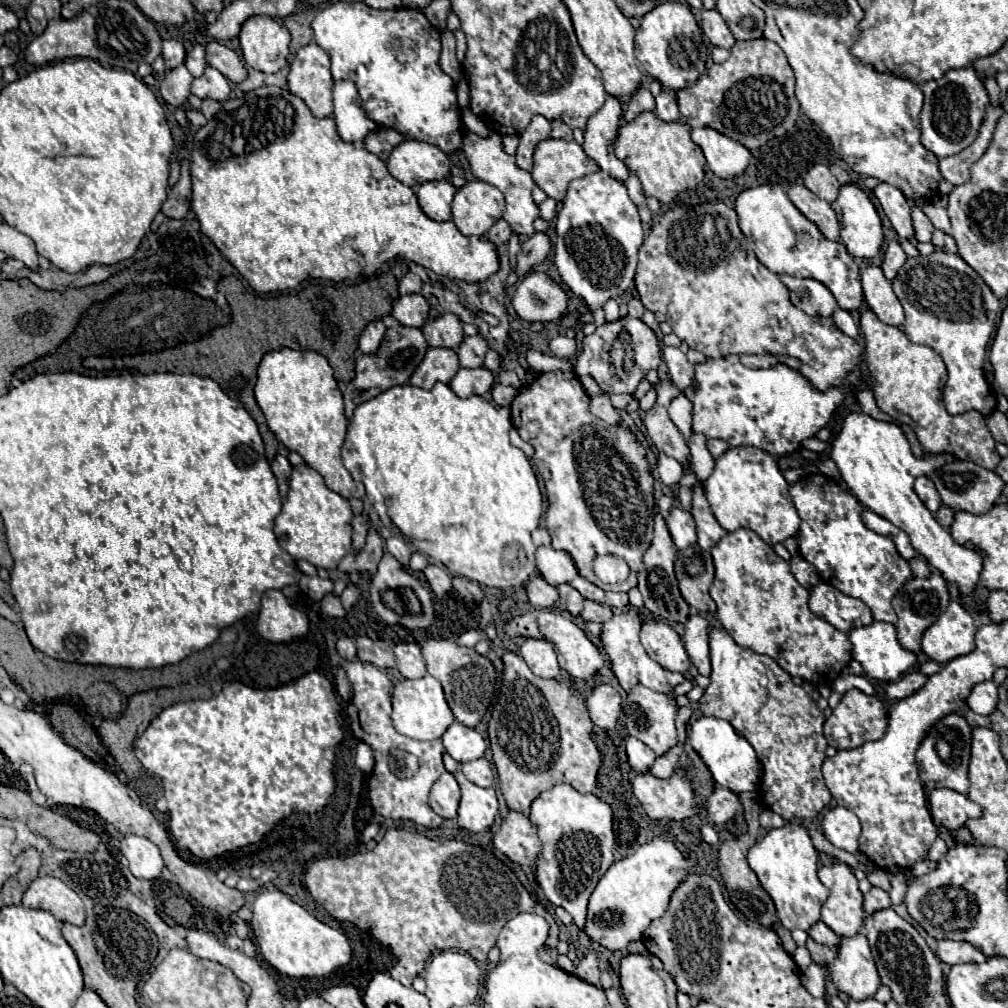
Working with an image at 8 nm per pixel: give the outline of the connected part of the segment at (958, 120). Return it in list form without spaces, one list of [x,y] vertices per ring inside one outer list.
[[[972,66],[960,70],[948,70],[940,80],[922,84],[924,108],[920,112],[922,144],[932,150],[938,158],[954,156],[970,146],[978,134],[984,118],[984,108],[990,102],[988,92]]]

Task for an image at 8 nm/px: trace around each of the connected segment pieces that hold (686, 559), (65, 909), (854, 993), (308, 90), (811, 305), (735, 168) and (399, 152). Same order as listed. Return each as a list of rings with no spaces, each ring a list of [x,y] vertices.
[[[698,544],[688,546],[678,552],[674,568],[684,600],[696,612],[716,614],[716,604],[708,592],[714,580],[714,562],[710,550],[704,550]]]
[[[42,874],[24,892],[22,906],[40,908],[50,912],[60,922],[70,922],[74,926],[84,924],[84,902],[80,896],[68,888],[60,878]]]
[[[864,934],[842,938],[838,956],[830,964],[830,974],[834,984],[854,1000],[866,1000],[876,994],[880,976]]]
[[[316,44],[302,46],[290,64],[288,90],[302,98],[316,118],[326,118],[334,110],[332,84],[328,54]]]
[[[782,274],[780,280],[790,290],[790,300],[808,316],[832,316],[838,308],[832,292],[814,278],[796,278]]]
[[[694,128],[690,136],[702,148],[708,168],[720,178],[742,174],[750,162],[750,152],[740,142],[724,136],[718,130]]]
[[[404,140],[400,142],[388,156],[388,172],[410,188],[418,188],[428,180],[442,180],[450,172],[448,156],[420,140]]]

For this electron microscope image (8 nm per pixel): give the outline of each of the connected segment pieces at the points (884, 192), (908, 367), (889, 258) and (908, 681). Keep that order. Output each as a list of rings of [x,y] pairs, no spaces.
[[[880,182],[874,188],[874,196],[878,198],[884,214],[892,222],[898,236],[914,242],[914,228],[912,228],[912,218],[910,218],[910,202],[906,200],[906,196],[898,188],[894,188],[894,186],[886,184],[886,182]]]
[[[866,310],[860,316],[860,330],[866,342],[866,364],[874,378],[874,398],[882,412],[904,418],[916,432],[924,454],[954,454],[960,460],[972,460],[982,468],[994,470],[1000,462],[996,452],[996,442],[986,426],[986,420],[980,412],[966,412],[960,416],[950,416],[944,408],[944,380],[948,380],[944,360],[924,344],[914,344],[906,334],[878,320],[872,310]]]
[[[892,240],[892,242],[888,244],[888,250],[886,250],[886,254],[884,254],[884,262],[882,262],[884,276],[886,276],[888,280],[894,280],[896,274],[898,274],[898,270],[904,266],[906,258],[908,258],[908,256],[904,254],[902,246],[900,246],[896,240]]]
[[[920,670],[908,672],[908,674],[904,674],[900,680],[890,682],[888,688],[886,688],[886,694],[888,694],[890,698],[896,698],[896,700],[908,698],[908,696],[912,696],[914,692],[918,692],[918,690],[926,684],[926,680],[928,680],[928,676],[924,676]]]

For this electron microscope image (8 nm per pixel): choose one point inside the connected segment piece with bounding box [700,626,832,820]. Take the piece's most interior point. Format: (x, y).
(751, 691)

